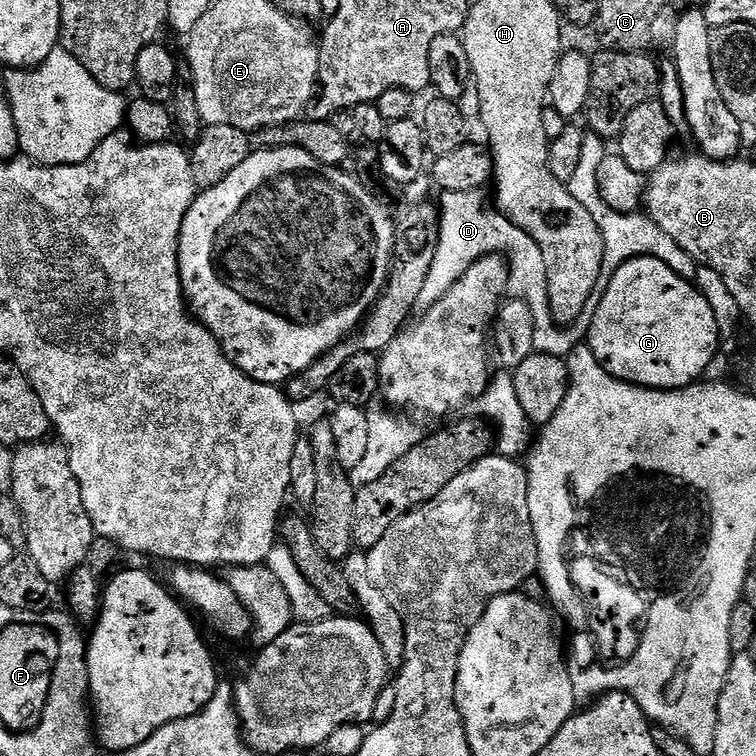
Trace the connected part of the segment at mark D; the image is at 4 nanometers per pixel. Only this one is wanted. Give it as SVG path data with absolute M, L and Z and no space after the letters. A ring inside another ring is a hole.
M585 135L582 142L582 154L578 157L578 170L574 178L567 184L570 194L590 210L590 218L598 222L598 230L604 243L604 261L598 274L598 282L594 286L594 294L586 298L586 306L582 306L582 314L578 314L575 324L561 326L557 324L550 310L548 297L548 275L546 262L542 258L542 250L526 230L514 226L499 211L484 205L483 191L478 192L445 192L438 200L440 210L440 233L438 234L438 250L434 250L434 266L430 266L430 274L422 285L422 294L418 294L418 305L421 309L429 308L438 302L470 270L474 262L483 256L503 254L510 265L510 292L513 297L524 300L534 314L534 346L536 351L551 356L567 357L575 350L576 345L587 337L590 326L594 322L594 314L598 310L598 302L602 302L602 294L606 294L606 286L610 286L610 278L628 260L639 256L657 256L666 262L683 280L695 281L697 263L670 234L658 227L646 214L640 212L615 212L602 202L602 194L598 194L598 165L606 154L606 142L601 136Z

